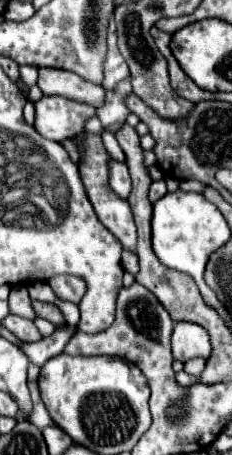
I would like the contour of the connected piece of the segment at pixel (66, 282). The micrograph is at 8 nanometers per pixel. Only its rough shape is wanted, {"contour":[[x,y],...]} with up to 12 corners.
{"contour":[[73,275],[47,281],[63,301],[79,303],[87,283]]}

